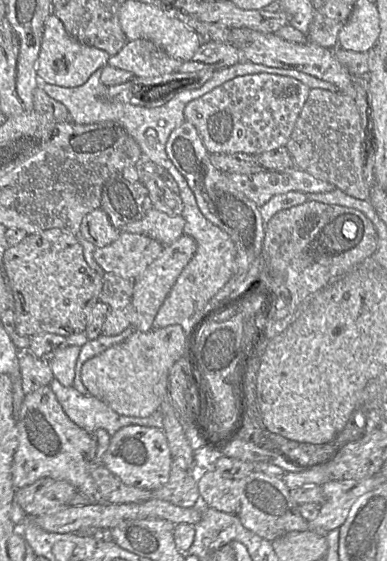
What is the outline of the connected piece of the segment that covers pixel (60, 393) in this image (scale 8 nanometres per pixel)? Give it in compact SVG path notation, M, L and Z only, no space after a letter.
M55 378L50 387L69 419L92 434L104 429L112 437L118 430L130 425L163 430L160 409L146 418L127 417L114 412L107 404L94 396L85 396L73 387L65 387Z

